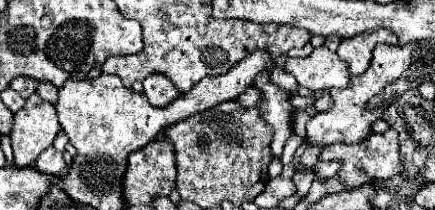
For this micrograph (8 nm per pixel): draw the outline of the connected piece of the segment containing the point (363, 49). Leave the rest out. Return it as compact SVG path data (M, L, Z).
M380 29L374 33L364 33L358 35L354 39L344 39L338 47L338 55L342 61L348 63L350 67L350 75L360 75L370 67L370 59L372 59L372 49L378 43L386 43L386 45L396 45L398 39L392 31L388 29Z

